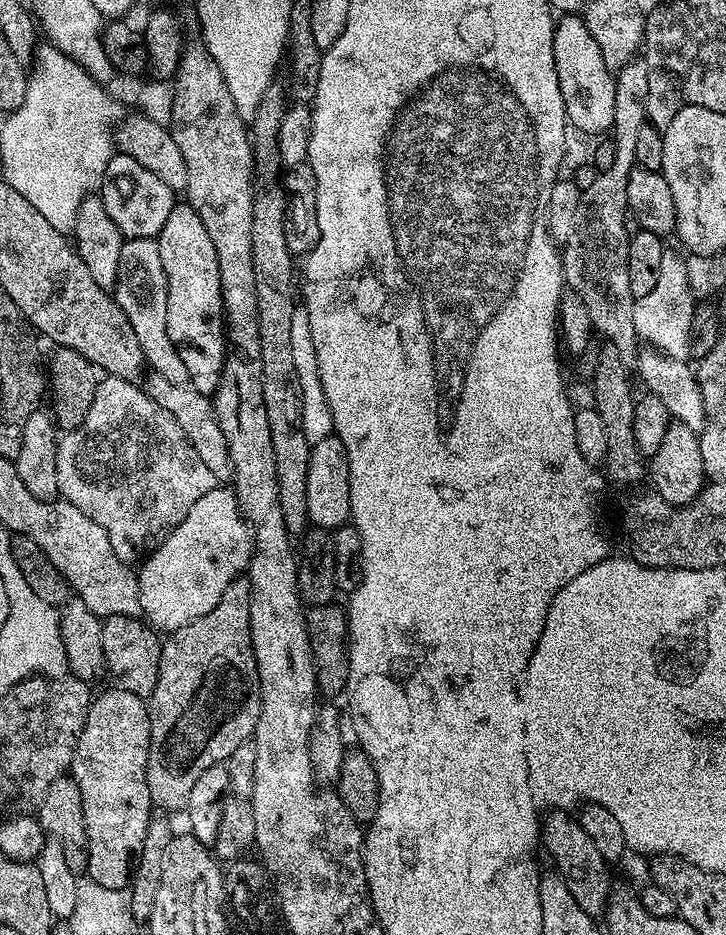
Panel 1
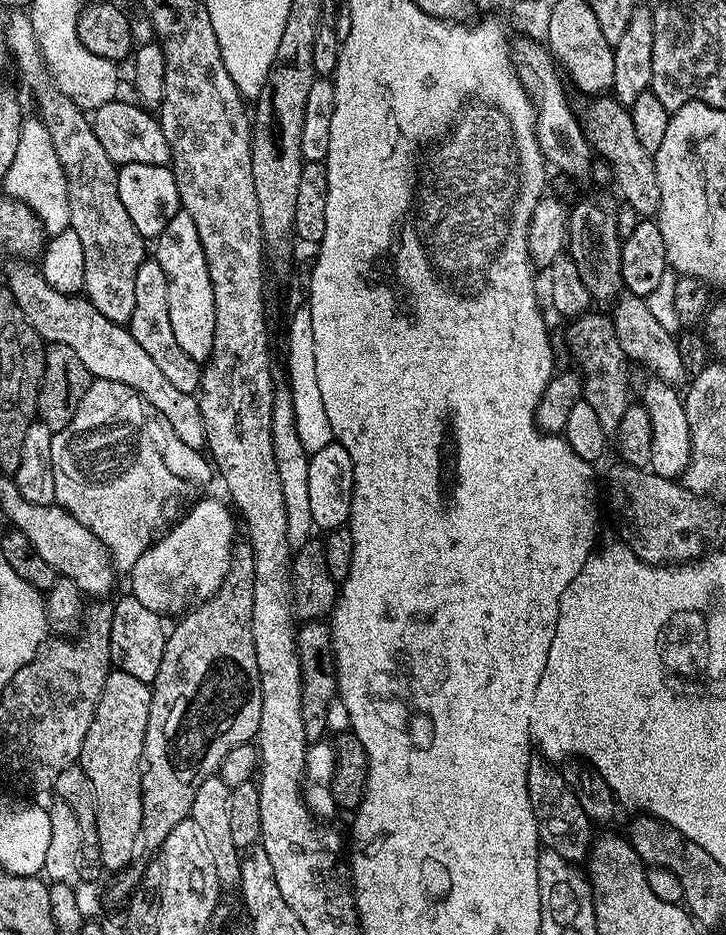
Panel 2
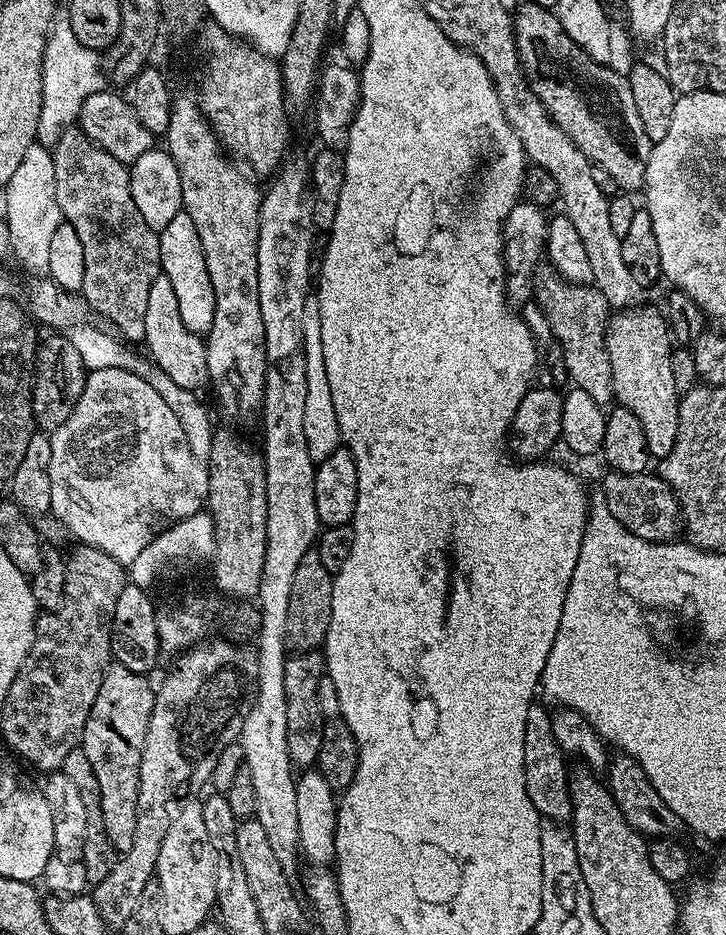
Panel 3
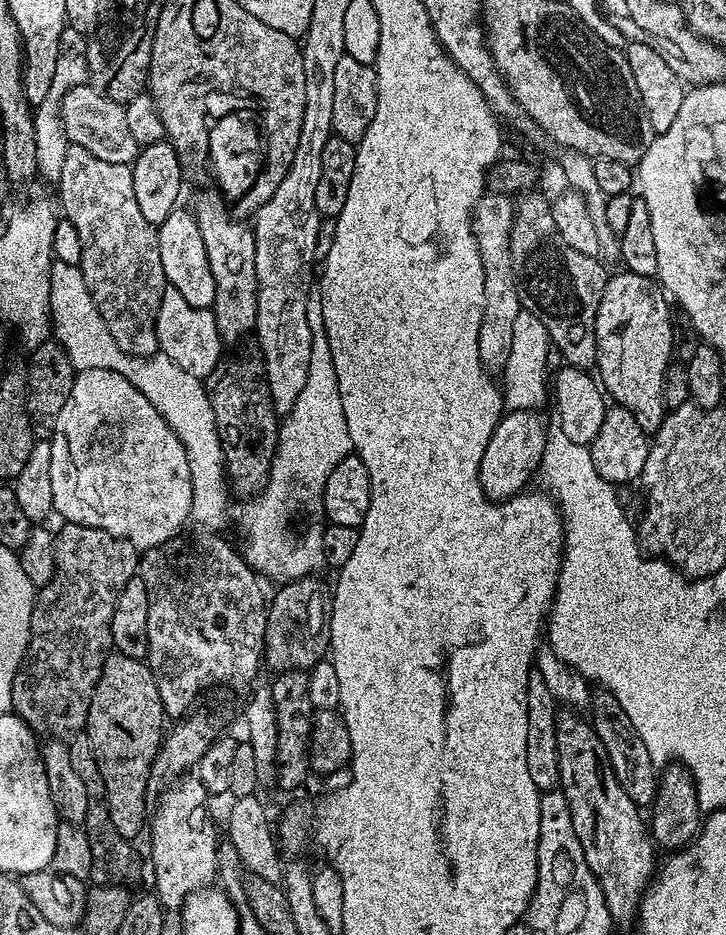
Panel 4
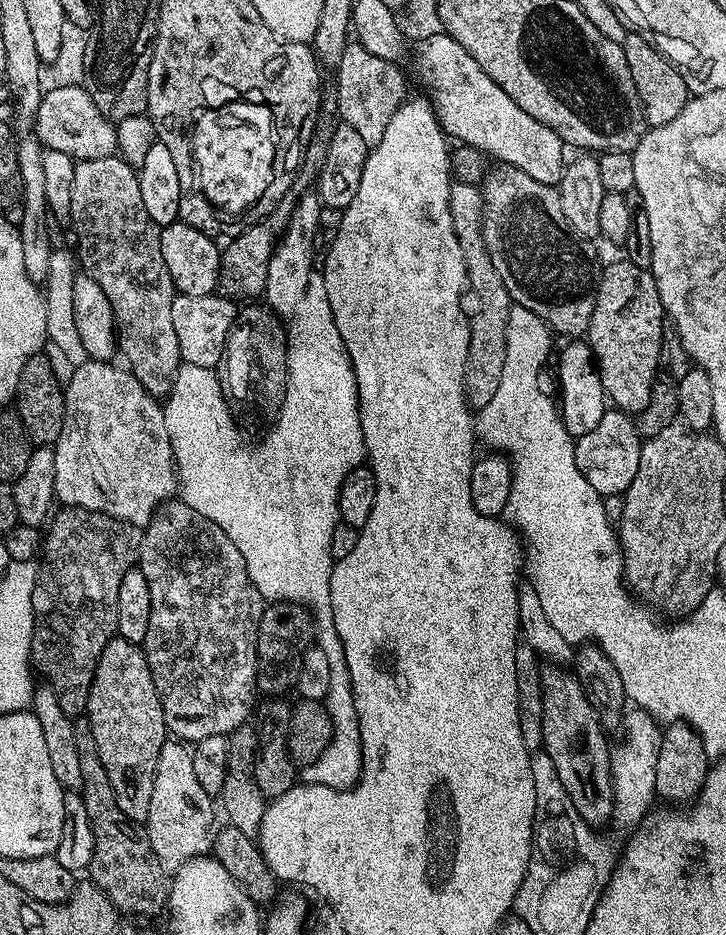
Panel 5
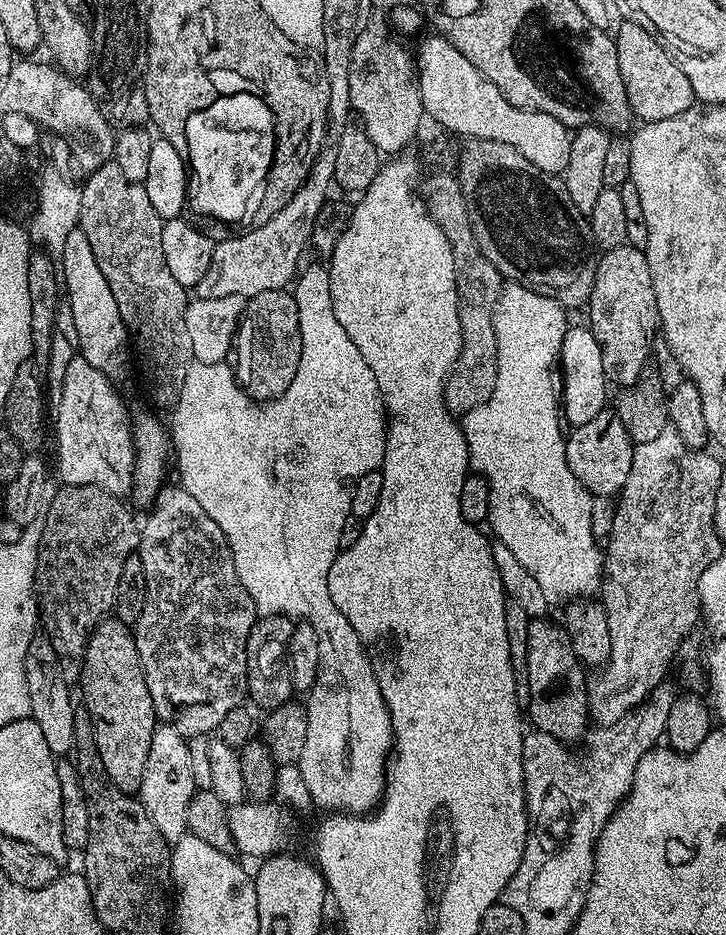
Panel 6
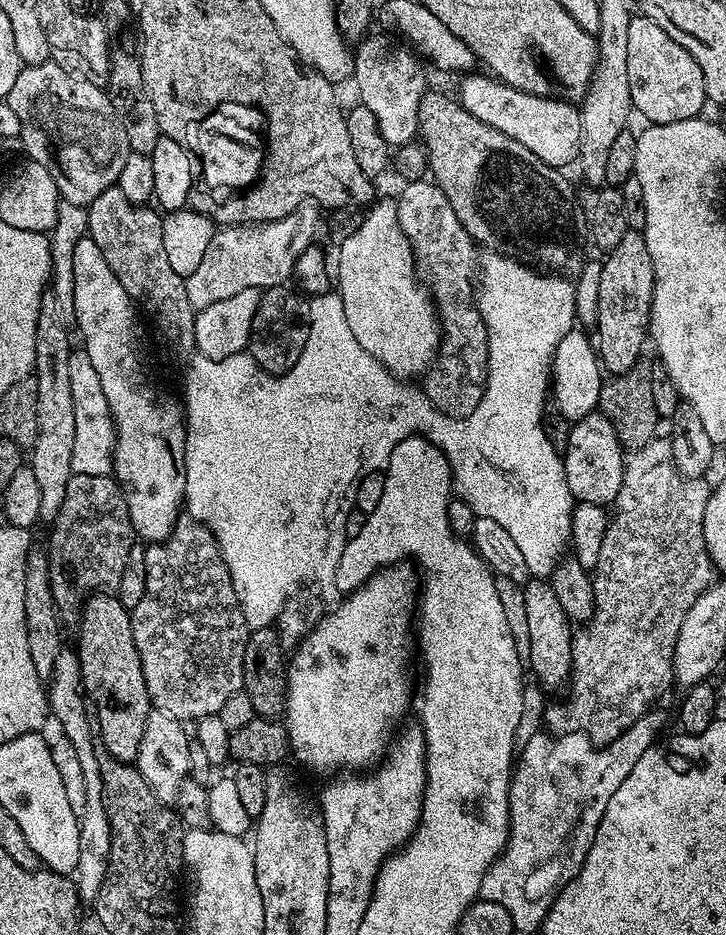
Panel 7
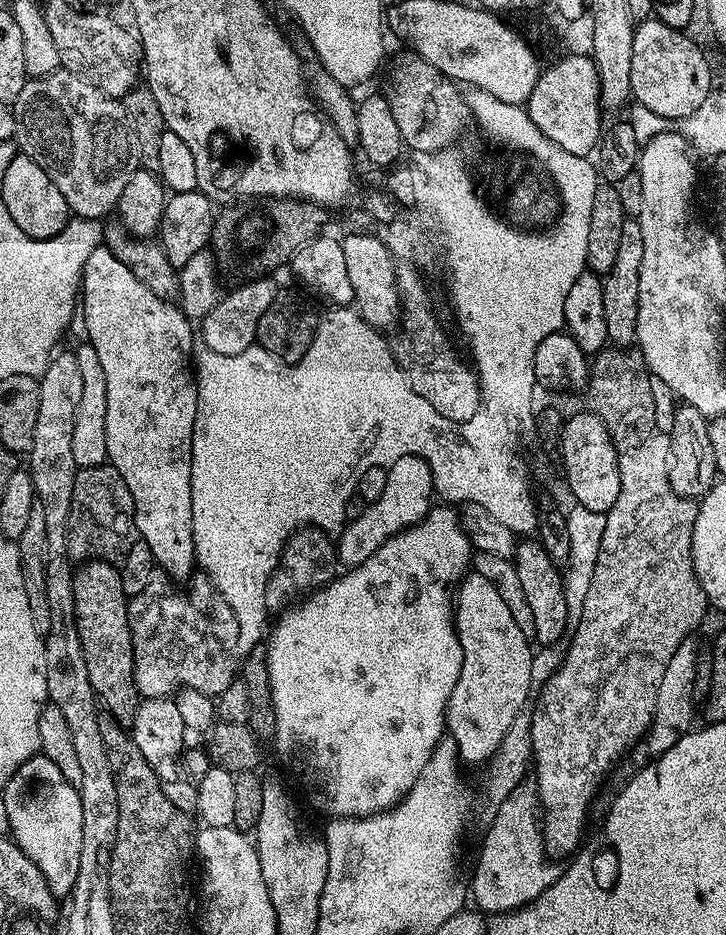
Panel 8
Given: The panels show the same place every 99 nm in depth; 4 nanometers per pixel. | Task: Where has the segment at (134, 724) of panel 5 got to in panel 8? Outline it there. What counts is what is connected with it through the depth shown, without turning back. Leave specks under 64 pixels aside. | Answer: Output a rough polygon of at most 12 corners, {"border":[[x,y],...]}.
{"border":[[120,569],[72,573],[86,674],[103,711],[131,725],[138,693]]}

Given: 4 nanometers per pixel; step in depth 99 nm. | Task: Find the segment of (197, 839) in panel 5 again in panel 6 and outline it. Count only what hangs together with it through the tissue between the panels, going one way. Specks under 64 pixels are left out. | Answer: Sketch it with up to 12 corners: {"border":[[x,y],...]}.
{"border":[[157,723],[138,799],[165,840],[188,832],[188,740]]}

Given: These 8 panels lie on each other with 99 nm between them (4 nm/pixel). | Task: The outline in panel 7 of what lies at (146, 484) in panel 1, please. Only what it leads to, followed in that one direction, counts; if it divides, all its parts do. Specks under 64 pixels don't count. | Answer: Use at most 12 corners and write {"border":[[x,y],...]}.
{"border":[[70,354],[75,474],[112,476],[116,427],[102,378]]}

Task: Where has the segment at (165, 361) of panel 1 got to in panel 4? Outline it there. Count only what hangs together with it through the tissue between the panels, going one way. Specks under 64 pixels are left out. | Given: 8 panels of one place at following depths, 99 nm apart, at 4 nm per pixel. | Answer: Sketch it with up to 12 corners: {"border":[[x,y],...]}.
{"border":[[165,287],[159,351],[207,378],[222,341],[211,308],[195,308]]}

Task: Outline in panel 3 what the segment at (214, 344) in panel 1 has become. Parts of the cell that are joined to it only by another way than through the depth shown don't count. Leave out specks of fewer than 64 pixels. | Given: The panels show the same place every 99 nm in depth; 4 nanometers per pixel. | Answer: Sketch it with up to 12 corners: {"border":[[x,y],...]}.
{"border":[[190,214],[161,232],[160,267],[186,330],[207,334],[214,286]]}

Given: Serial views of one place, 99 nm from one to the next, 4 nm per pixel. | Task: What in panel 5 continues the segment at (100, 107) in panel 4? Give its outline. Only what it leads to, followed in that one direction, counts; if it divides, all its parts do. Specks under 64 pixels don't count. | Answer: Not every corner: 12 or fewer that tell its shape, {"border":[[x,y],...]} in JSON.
{"border":[[87,88],[43,93],[34,135],[73,160],[117,155]]}

